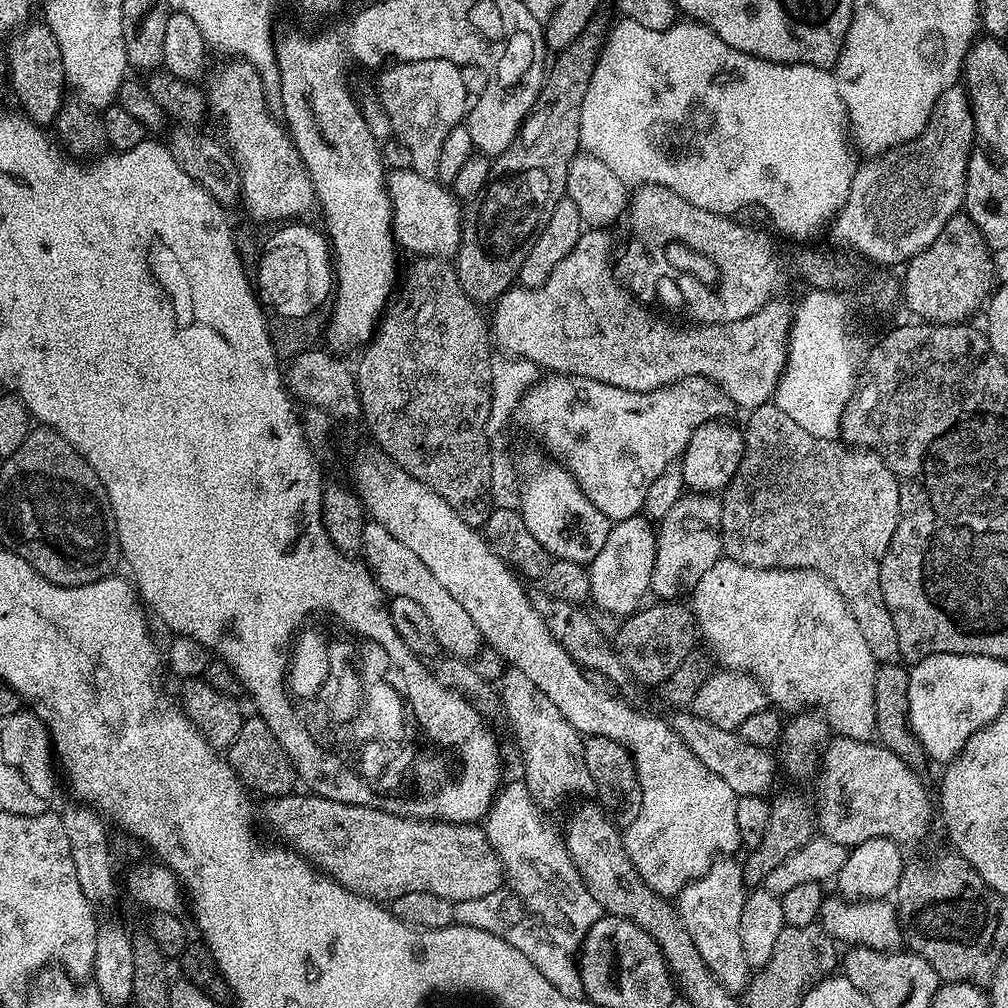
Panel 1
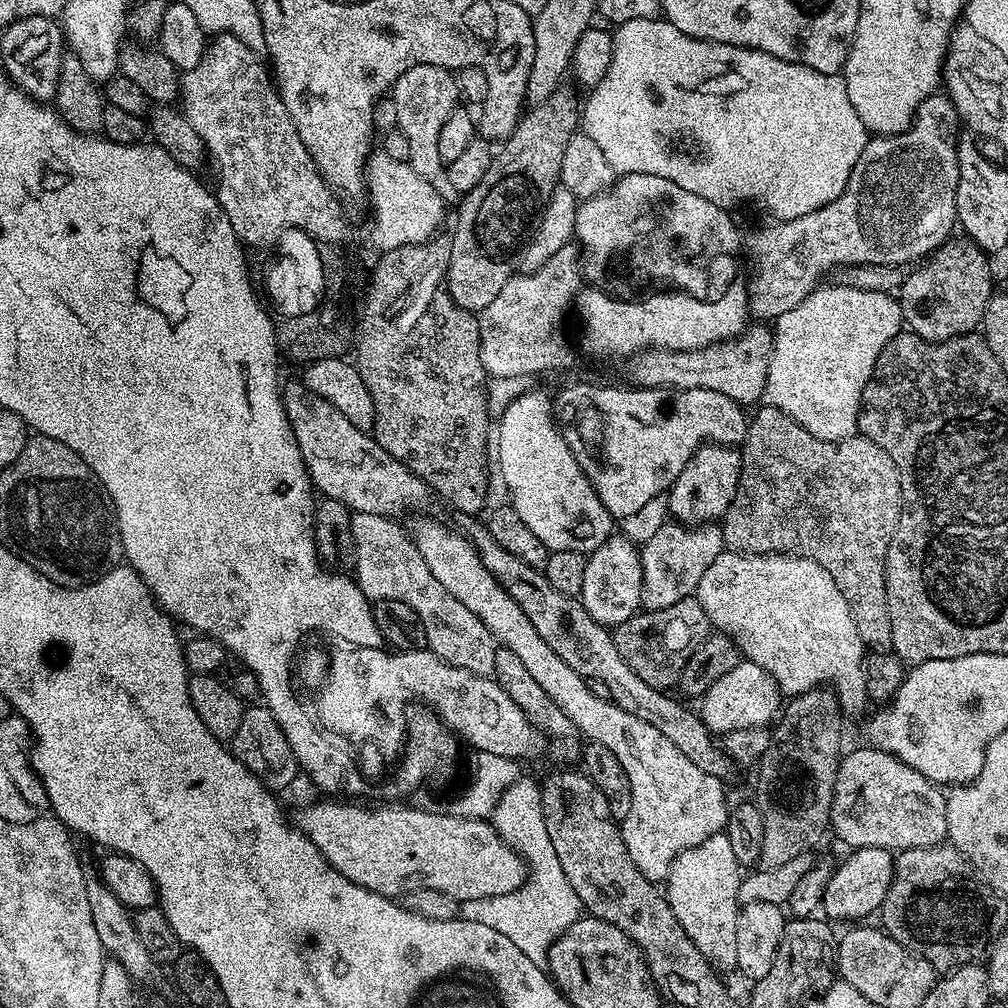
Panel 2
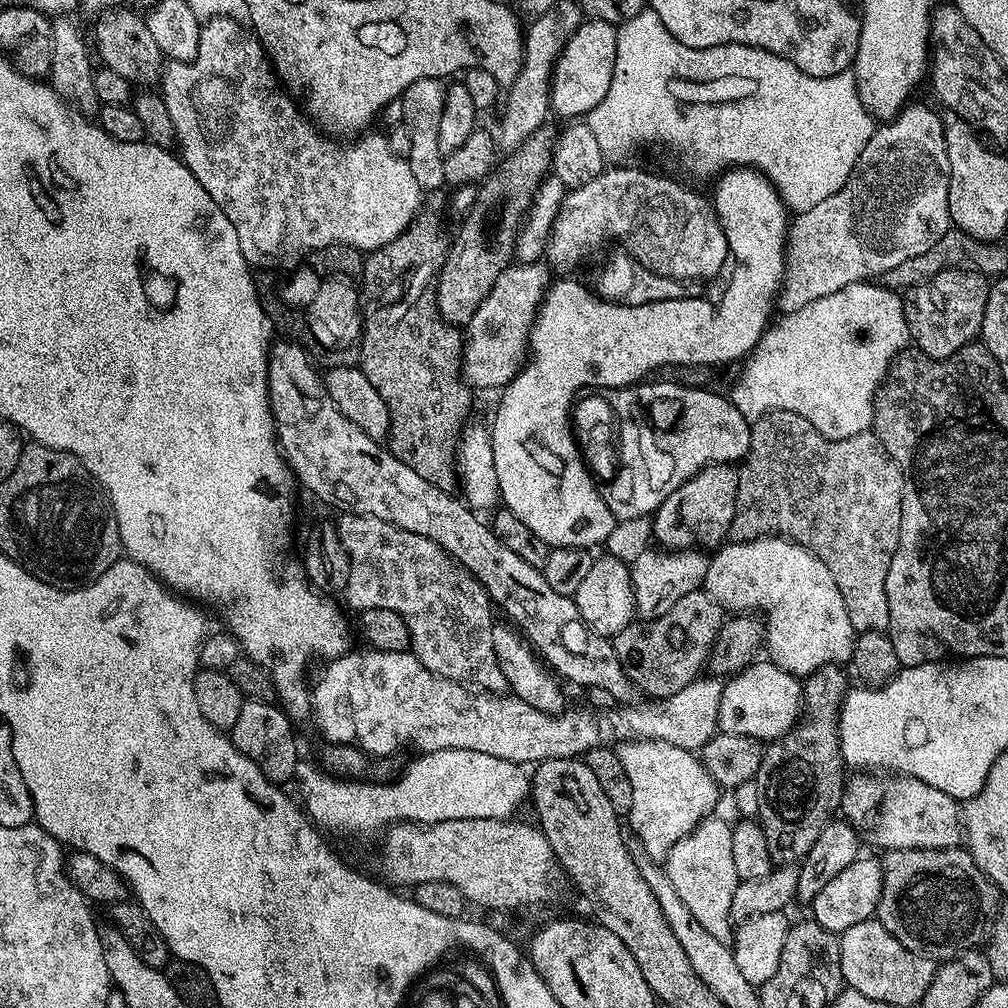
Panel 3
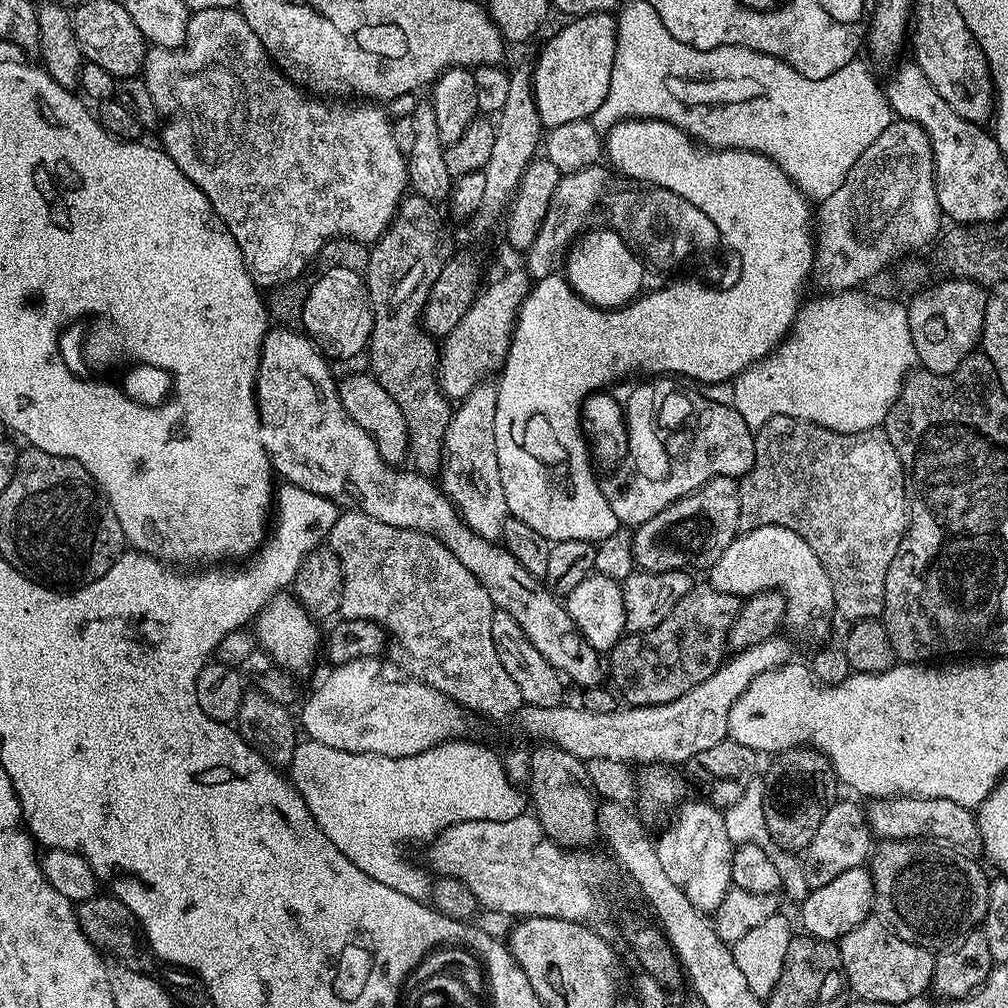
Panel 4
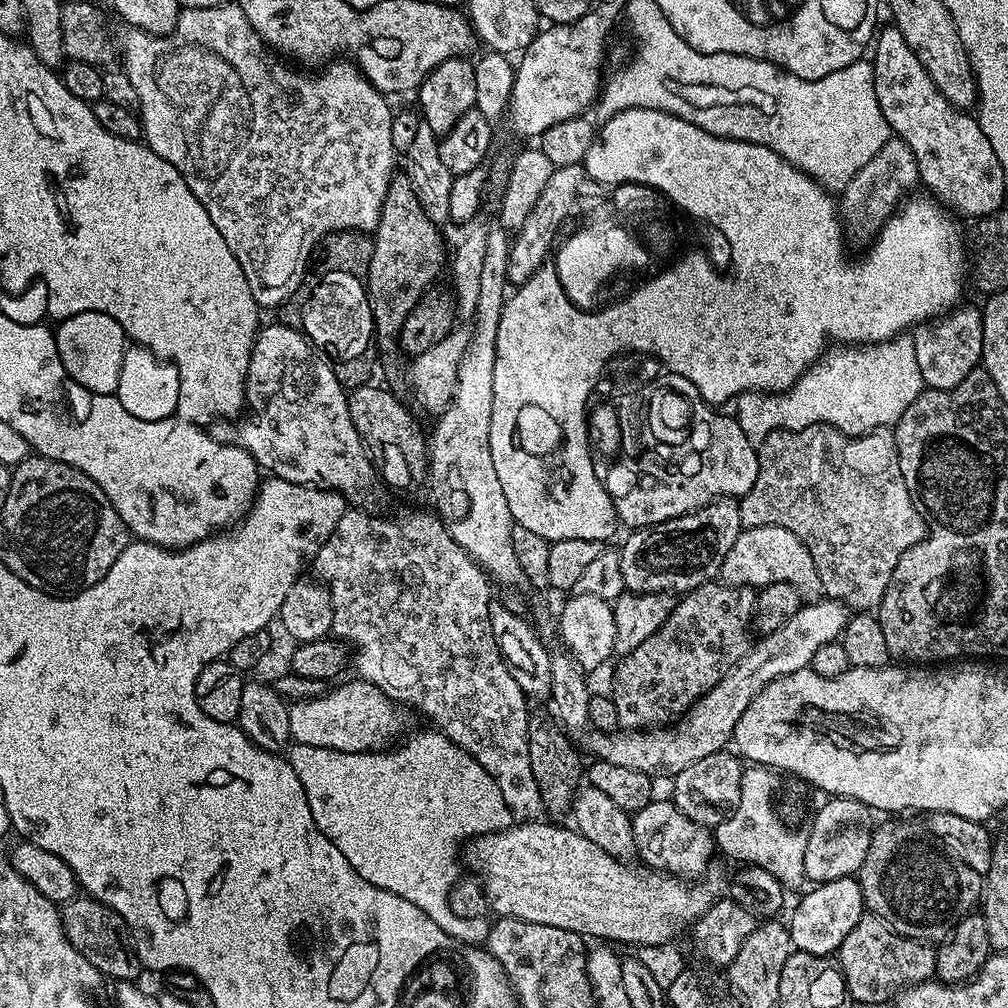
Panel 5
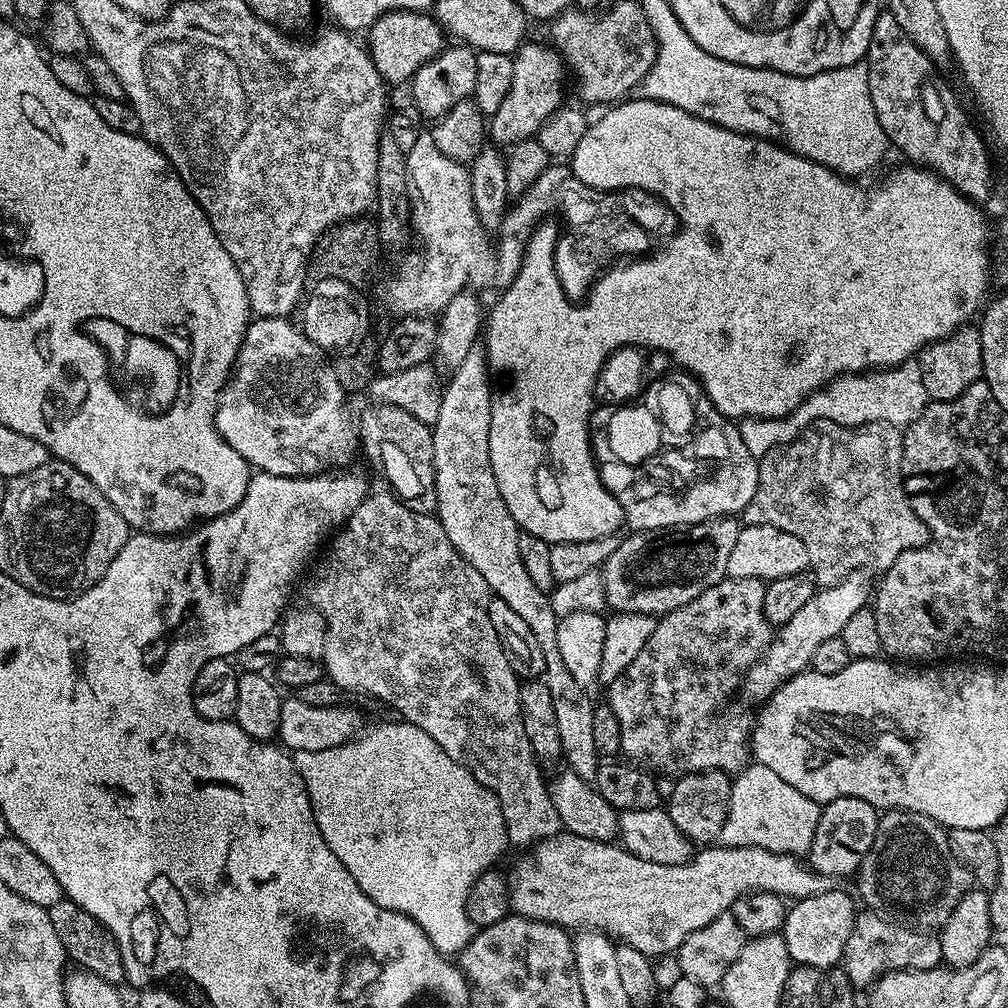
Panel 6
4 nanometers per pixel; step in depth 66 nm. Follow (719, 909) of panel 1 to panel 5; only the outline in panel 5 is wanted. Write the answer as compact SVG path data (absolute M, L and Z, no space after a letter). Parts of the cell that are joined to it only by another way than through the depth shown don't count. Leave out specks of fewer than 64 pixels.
M652 799L642 810L634 813L632 825L639 859L644 859L641 861L655 871L666 872L670 876L700 878L707 870L712 854L715 855L715 837L711 829L686 818L671 799Z

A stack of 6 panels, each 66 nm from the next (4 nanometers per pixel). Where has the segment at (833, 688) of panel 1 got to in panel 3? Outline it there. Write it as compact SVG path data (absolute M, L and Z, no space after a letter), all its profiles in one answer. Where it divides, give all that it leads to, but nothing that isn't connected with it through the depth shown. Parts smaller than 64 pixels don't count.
M779 534L771 536L759 536L756 540L741 540L739 542L728 542L723 546L715 549L711 553L708 569L704 575L702 585L703 591L708 593L709 598L719 604L721 608L732 614L765 614L766 615L766 656L773 664L777 664L784 672L789 672L797 678L806 678L814 670L818 670L827 664L847 665L852 659L852 642L854 633L852 623L850 622L850 614L846 614L846 604L842 602L842 594L838 594L838 586L834 582L834 574L830 574L830 570L826 570L826 566L819 558L813 554L809 548L804 548L800 544L794 543Z

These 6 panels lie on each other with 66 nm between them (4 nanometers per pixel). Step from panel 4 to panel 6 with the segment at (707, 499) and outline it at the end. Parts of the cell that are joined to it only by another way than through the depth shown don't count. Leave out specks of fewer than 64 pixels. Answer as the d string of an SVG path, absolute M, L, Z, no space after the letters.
M732 516L714 517L712 520L698 522L688 527L681 527L679 530L668 530L661 534L657 532L635 532L628 534L620 540L618 550L614 550L614 554L610 554L610 558L605 562L602 569L604 578L604 598L607 607L613 613L618 612L641 612L647 616L661 617L665 612L672 612L678 606L686 606L686 602L690 602L694 598L698 598L698 594L702 594L702 590L710 590L710 586L714 586L718 581L728 576L728 563L730 562L730 553L734 551L734 542L738 542L738 534L742 527L739 519Z

